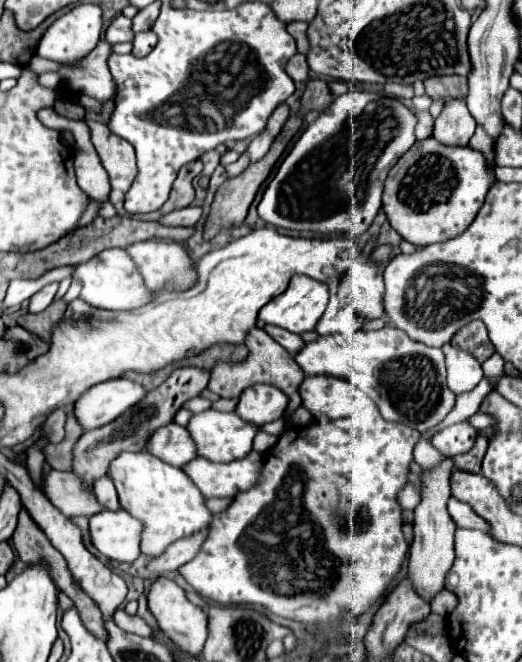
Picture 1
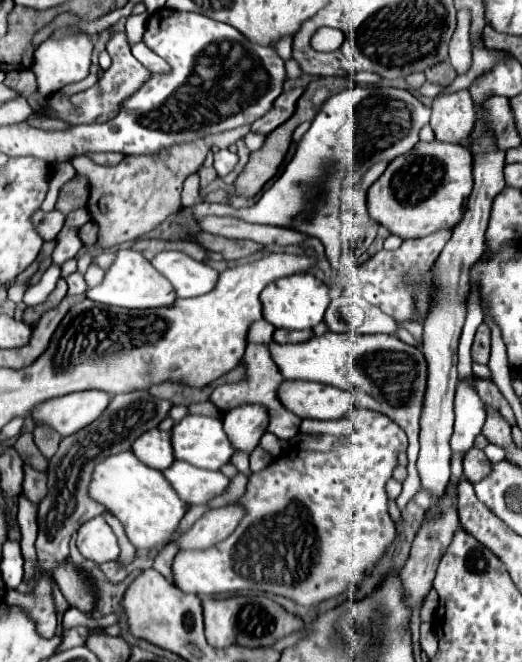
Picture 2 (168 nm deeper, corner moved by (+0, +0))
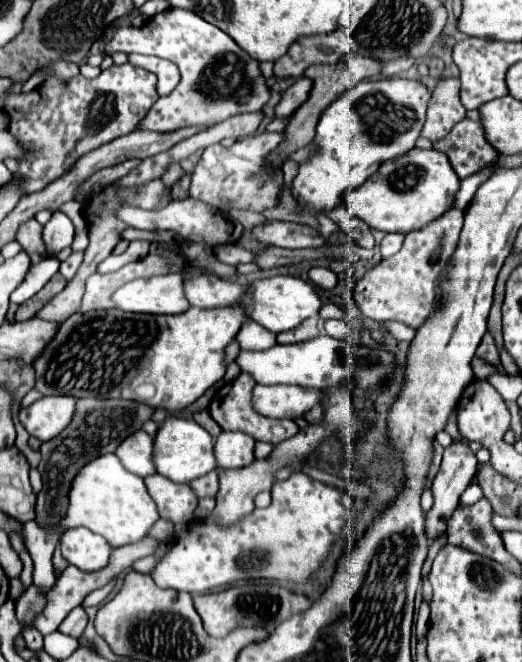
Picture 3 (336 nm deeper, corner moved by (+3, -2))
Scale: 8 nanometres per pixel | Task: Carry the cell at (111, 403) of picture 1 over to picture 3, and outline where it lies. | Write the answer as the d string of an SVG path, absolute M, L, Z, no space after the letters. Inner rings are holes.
M41 397L27 409L21 409L19 419L29 435L49 441L57 437L75 417L77 399L75 397Z

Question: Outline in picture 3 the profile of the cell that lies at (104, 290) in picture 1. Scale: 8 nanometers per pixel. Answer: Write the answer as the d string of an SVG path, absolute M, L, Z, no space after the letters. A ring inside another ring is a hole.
M177 273L133 279L119 287L111 299L117 309L131 313L183 313L189 309Z

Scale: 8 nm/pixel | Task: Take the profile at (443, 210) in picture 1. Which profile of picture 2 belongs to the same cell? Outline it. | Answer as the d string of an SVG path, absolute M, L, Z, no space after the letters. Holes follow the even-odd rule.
M418 141L412 151L396 157L386 171L380 175L380 179L370 187L366 205L370 217L386 227L390 233L402 237L402 239L414 239L414 237L426 237L438 229L452 229L460 221L466 201L472 193L472 153L456 143L442 143L442 141Z

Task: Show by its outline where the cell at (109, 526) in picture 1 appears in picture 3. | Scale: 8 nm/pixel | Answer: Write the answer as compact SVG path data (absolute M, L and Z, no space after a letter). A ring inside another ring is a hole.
M75 527L61 535L63 557L81 571L99 571L109 563L113 547L97 533Z

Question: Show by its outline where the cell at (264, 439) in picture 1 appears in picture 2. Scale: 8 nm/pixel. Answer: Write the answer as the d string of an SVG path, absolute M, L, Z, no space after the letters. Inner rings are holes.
M242 452L234 453L234 455L231 458L231 463L237 468L237 470L247 477L249 477L252 473L249 470L249 454L242 454Z

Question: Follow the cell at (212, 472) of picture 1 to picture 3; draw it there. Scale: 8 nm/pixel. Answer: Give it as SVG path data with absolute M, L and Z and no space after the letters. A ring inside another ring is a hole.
M151 475L145 479L151 497L157 503L161 519L169 519L173 523L189 523L197 509L199 497L191 489L189 483L175 483L163 475Z

